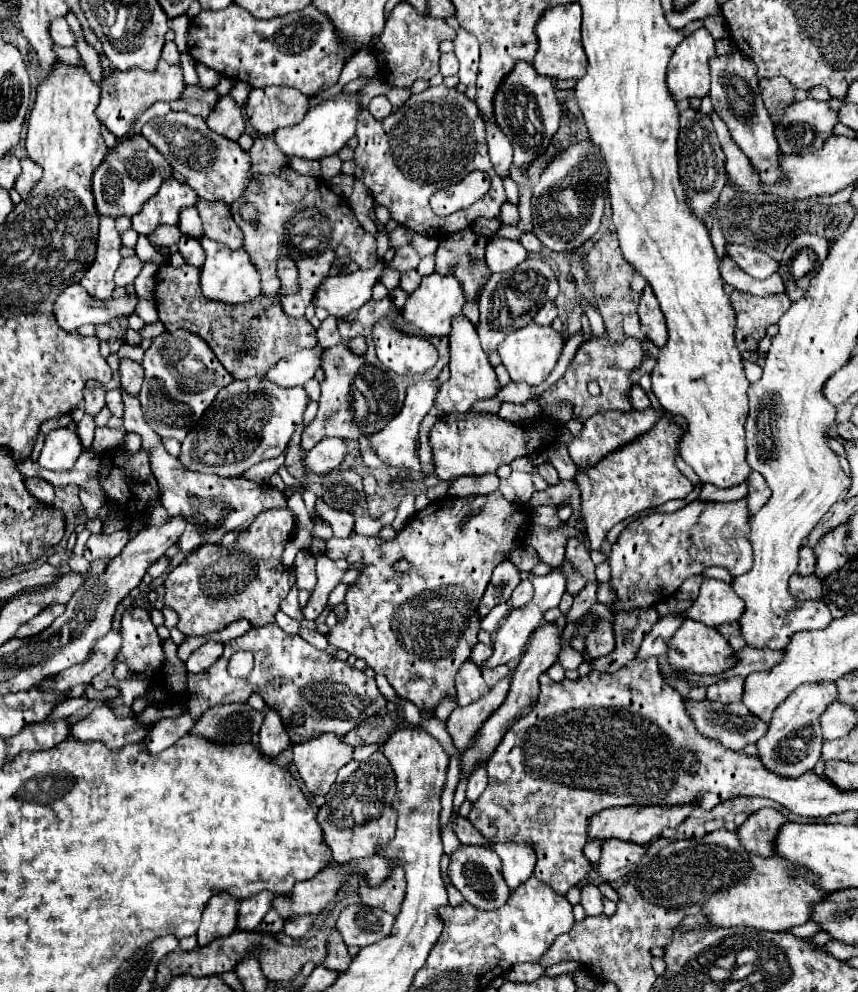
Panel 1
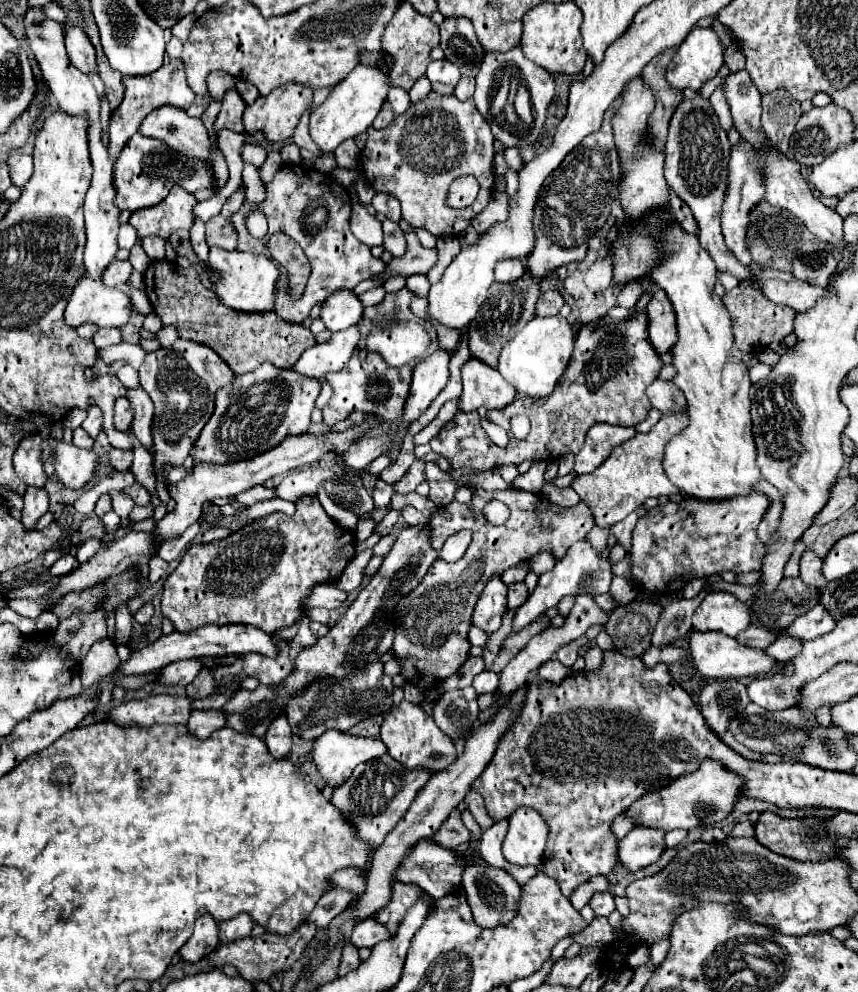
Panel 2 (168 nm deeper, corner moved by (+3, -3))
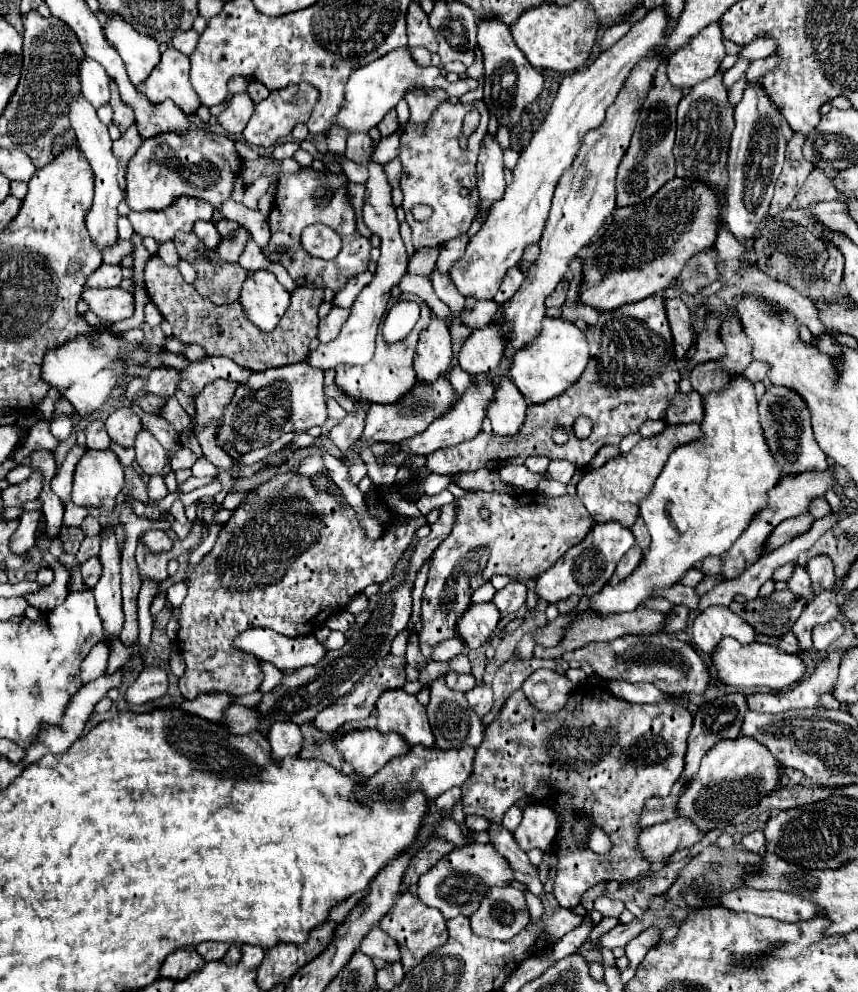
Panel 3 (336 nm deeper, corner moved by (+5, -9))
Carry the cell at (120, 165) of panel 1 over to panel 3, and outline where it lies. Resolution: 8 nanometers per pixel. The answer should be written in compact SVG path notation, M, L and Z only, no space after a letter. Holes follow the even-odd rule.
M189 129L187 133L161 133L141 143L139 151L127 169L125 199L133 211L165 209L177 197L201 197L215 209L231 197L235 177L241 171L241 157L235 151L235 141L205 129Z

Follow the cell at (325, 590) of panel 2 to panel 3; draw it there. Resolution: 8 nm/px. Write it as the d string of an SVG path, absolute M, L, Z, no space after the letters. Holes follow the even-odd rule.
M361 593L361 595L353 597L353 601L347 605L347 611L349 611L349 613L355 613L355 615L359 615L359 613L363 613L363 611L367 609L367 605L369 605L369 597Z

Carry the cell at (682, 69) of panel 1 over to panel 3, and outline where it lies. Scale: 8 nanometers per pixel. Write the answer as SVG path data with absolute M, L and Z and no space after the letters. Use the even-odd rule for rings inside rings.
M713 23L699 31L687 45L677 49L667 59L669 81L683 89L693 87L699 81L705 81L715 75L725 57L721 25Z

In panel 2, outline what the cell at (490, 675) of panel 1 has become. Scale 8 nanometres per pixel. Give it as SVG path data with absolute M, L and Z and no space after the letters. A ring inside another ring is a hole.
M491 669L481 671L481 673L475 677L475 681L473 681L473 687L475 687L475 691L477 691L479 695L495 691L497 685L499 685L499 673L495 673L495 671L491 671Z

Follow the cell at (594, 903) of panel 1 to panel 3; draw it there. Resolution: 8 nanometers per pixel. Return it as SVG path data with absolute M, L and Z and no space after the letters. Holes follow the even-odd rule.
M603 895L603 897L595 899L595 909L599 913L603 913L605 917L619 917L623 913L625 905L623 905L623 901L613 901L613 899L609 899L609 897Z

